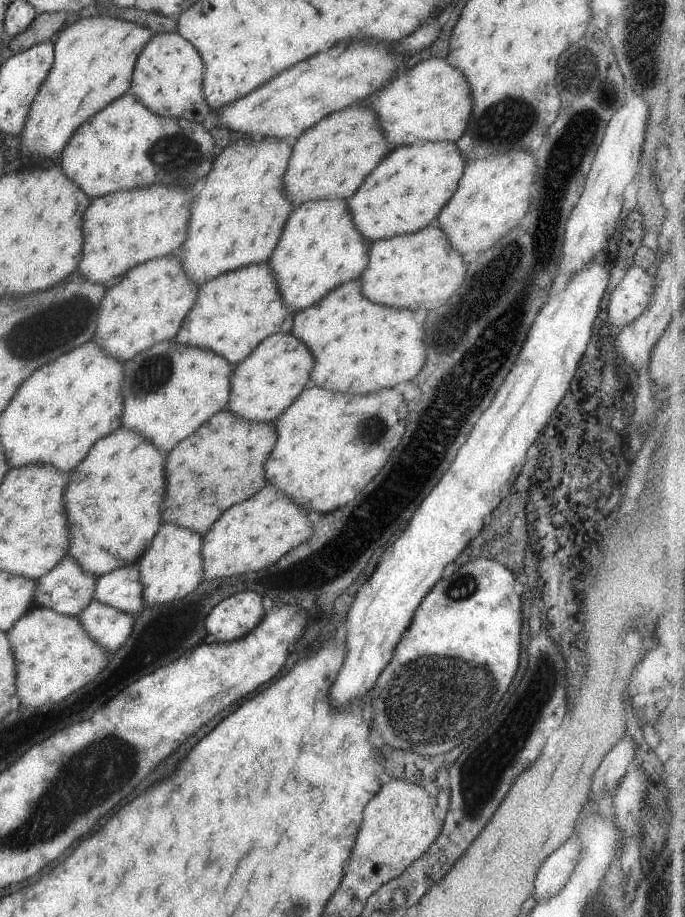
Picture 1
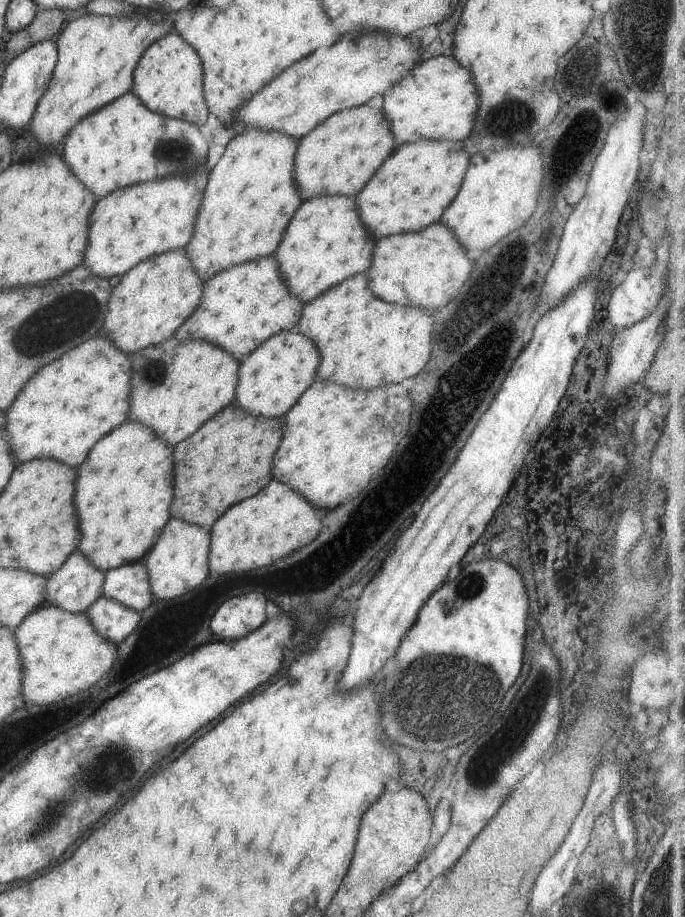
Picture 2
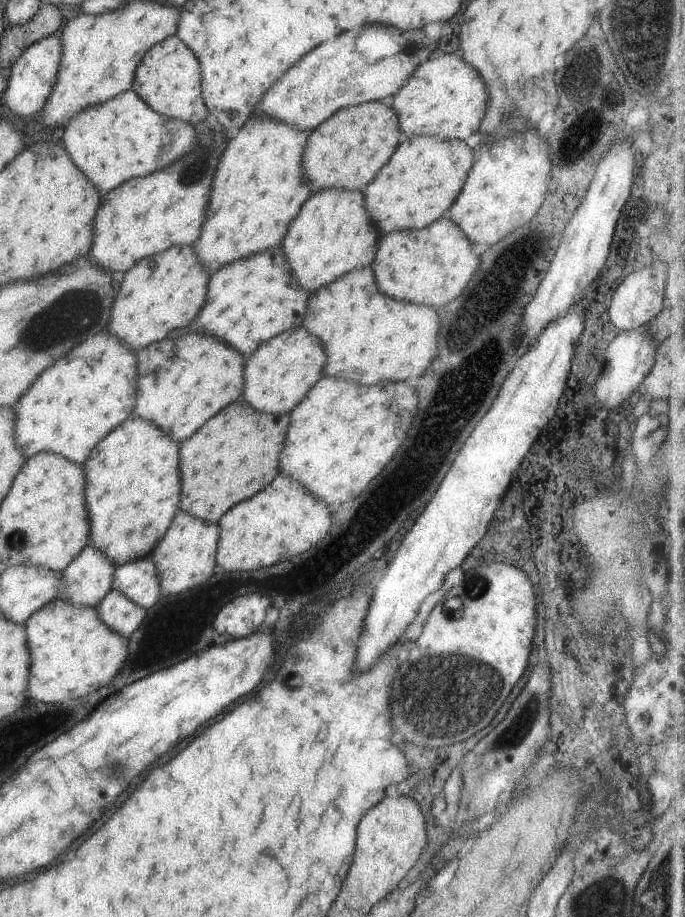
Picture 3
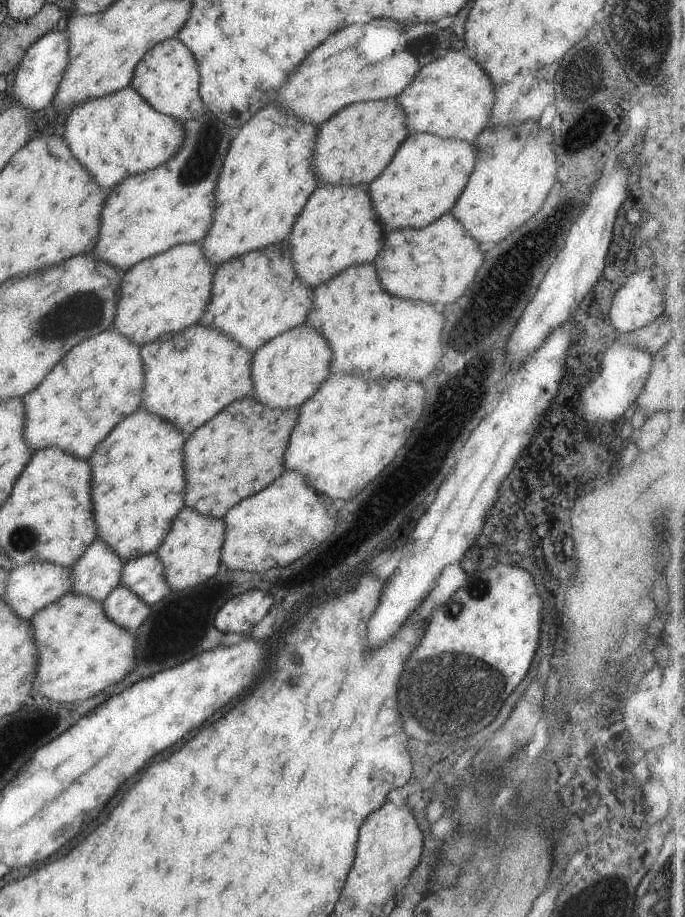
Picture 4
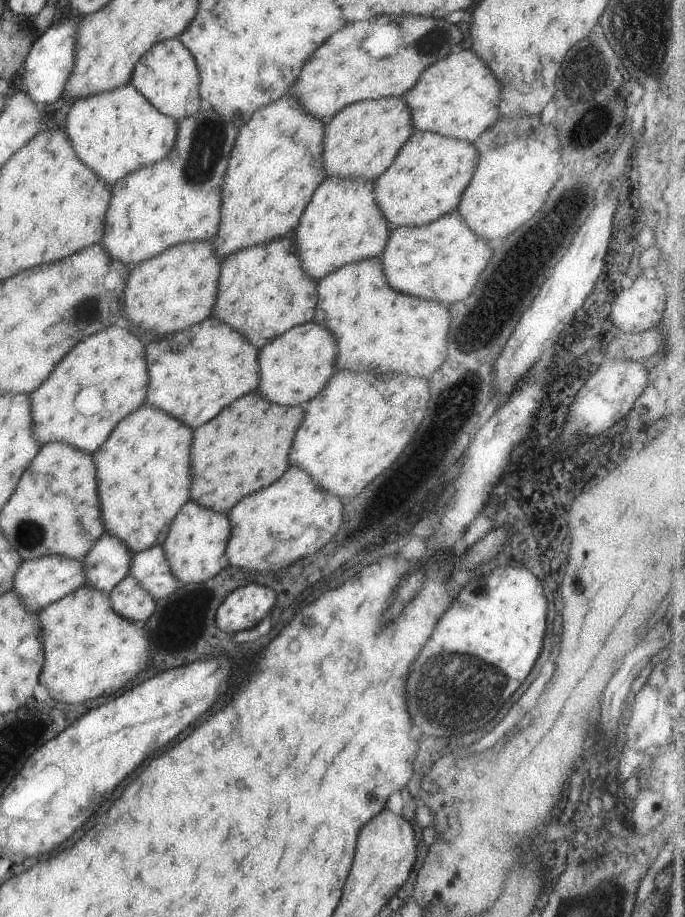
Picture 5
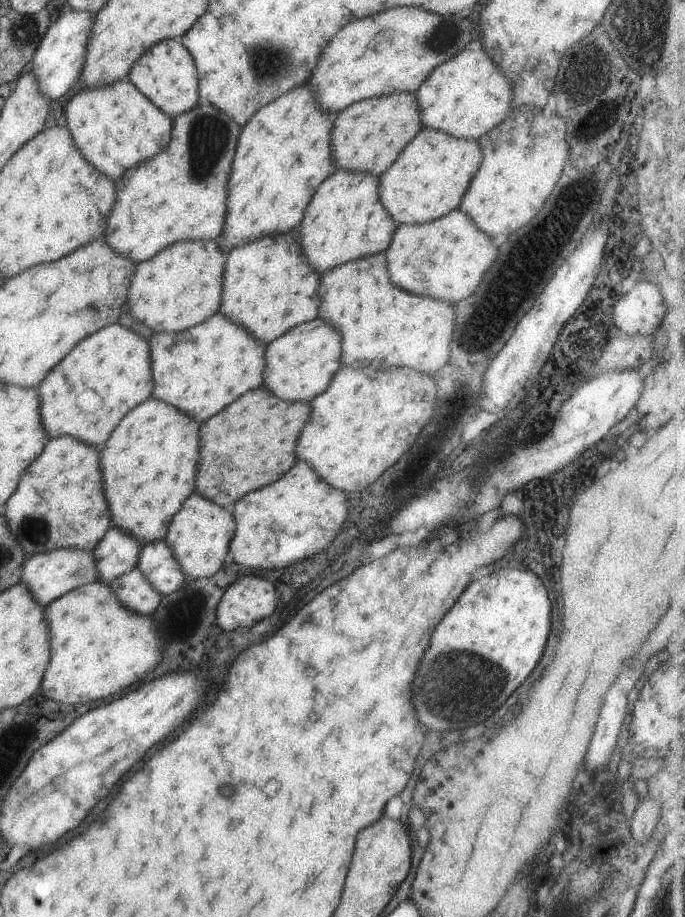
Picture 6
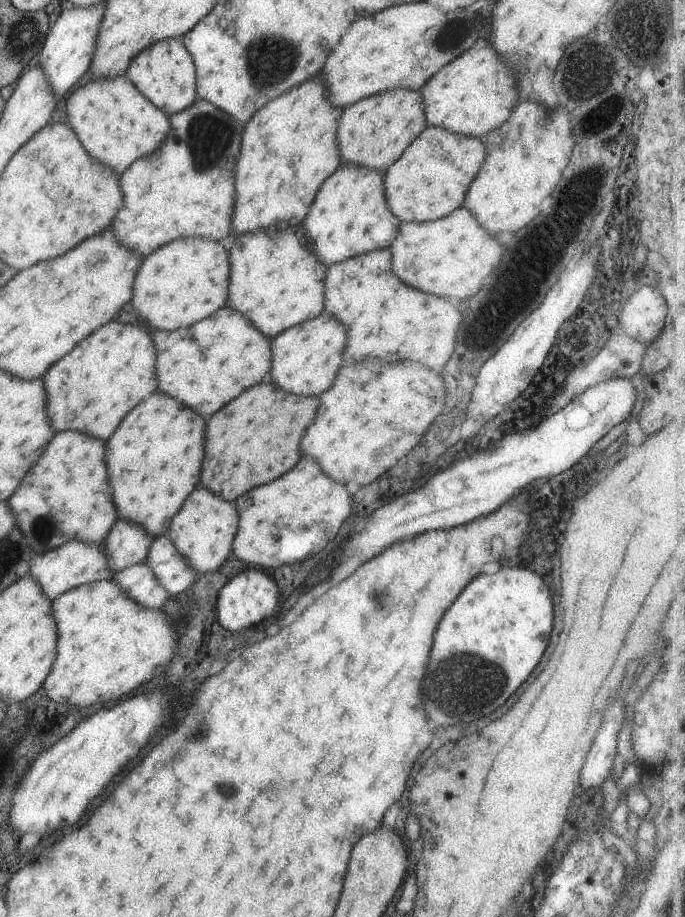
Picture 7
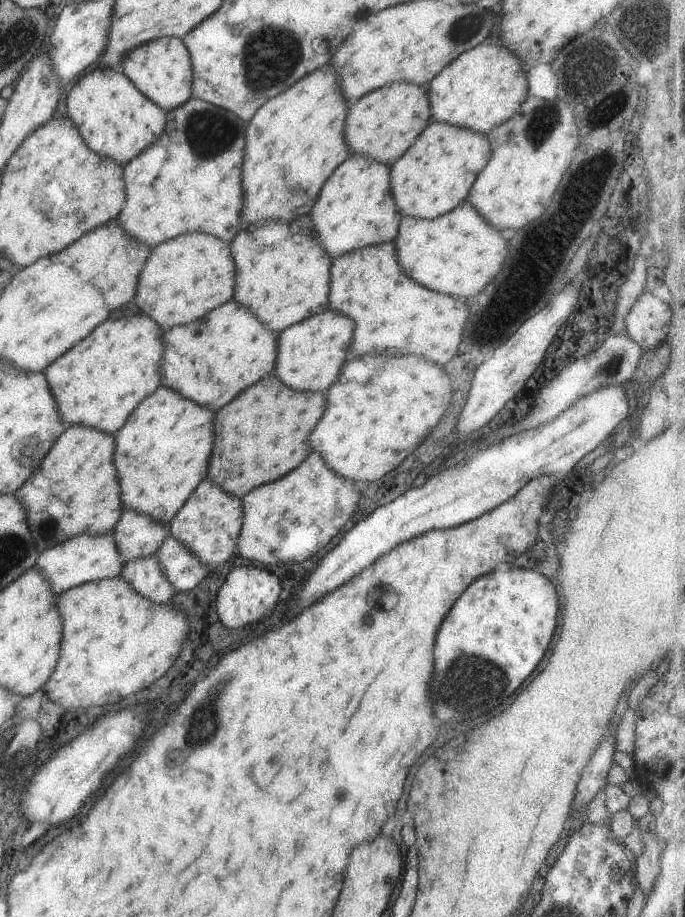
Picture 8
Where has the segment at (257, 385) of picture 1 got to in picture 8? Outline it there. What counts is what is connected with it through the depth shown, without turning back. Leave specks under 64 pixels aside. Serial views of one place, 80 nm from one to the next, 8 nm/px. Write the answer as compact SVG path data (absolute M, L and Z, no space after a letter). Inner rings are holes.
M326 309L320 314L301 320L277 334L275 338L277 360L273 374L293 390L325 392L335 382L346 363L347 348L351 344L352 335L353 322L333 310Z

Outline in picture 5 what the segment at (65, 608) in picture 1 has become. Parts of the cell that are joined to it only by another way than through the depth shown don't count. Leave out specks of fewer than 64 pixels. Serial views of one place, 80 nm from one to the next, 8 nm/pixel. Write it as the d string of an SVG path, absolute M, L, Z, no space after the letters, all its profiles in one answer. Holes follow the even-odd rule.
M104 532L81 559L86 578L83 585L108 593L128 575L133 555L124 542Z

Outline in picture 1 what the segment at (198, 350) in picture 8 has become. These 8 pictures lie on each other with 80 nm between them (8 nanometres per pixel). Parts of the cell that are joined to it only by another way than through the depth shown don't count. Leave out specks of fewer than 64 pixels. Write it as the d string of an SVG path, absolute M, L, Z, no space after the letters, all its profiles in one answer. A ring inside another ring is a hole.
M162 341L123 361L123 408L120 427L135 430L151 446L169 452L175 442L191 434L211 414L221 411L229 399L234 366L211 350Z

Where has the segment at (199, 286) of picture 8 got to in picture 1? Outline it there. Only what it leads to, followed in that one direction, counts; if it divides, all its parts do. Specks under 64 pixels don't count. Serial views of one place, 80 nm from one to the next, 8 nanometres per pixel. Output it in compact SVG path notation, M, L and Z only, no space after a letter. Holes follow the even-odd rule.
M175 253L137 264L105 290L91 340L119 362L133 358L156 343L172 340L193 306L197 290L198 286L188 279Z

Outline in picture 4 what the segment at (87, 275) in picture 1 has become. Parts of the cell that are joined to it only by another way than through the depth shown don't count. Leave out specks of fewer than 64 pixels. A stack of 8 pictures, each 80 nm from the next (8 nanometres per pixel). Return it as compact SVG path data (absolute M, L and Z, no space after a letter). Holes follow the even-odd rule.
M209 111L183 123L184 137L180 147L162 165L128 176L106 191L107 196L100 212L98 238L91 252L96 259L126 271L136 262L176 244L201 242L207 234L212 223L216 182L235 131Z

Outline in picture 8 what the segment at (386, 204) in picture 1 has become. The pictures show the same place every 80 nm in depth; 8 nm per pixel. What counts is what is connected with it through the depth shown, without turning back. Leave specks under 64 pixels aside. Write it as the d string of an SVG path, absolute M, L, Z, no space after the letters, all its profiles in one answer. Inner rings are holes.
M430 122L415 138L415 142L389 166L389 194L397 212L402 217L432 219L453 210L460 201L465 200L478 172L487 164L490 156L491 147L484 133L446 122Z

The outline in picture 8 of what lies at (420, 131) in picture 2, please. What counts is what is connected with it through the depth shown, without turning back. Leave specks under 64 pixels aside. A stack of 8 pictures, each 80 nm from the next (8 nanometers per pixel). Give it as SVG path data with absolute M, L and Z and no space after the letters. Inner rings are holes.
M475 45L444 66L425 86L430 120L486 134L515 114L528 94L528 73L522 62L503 45Z

